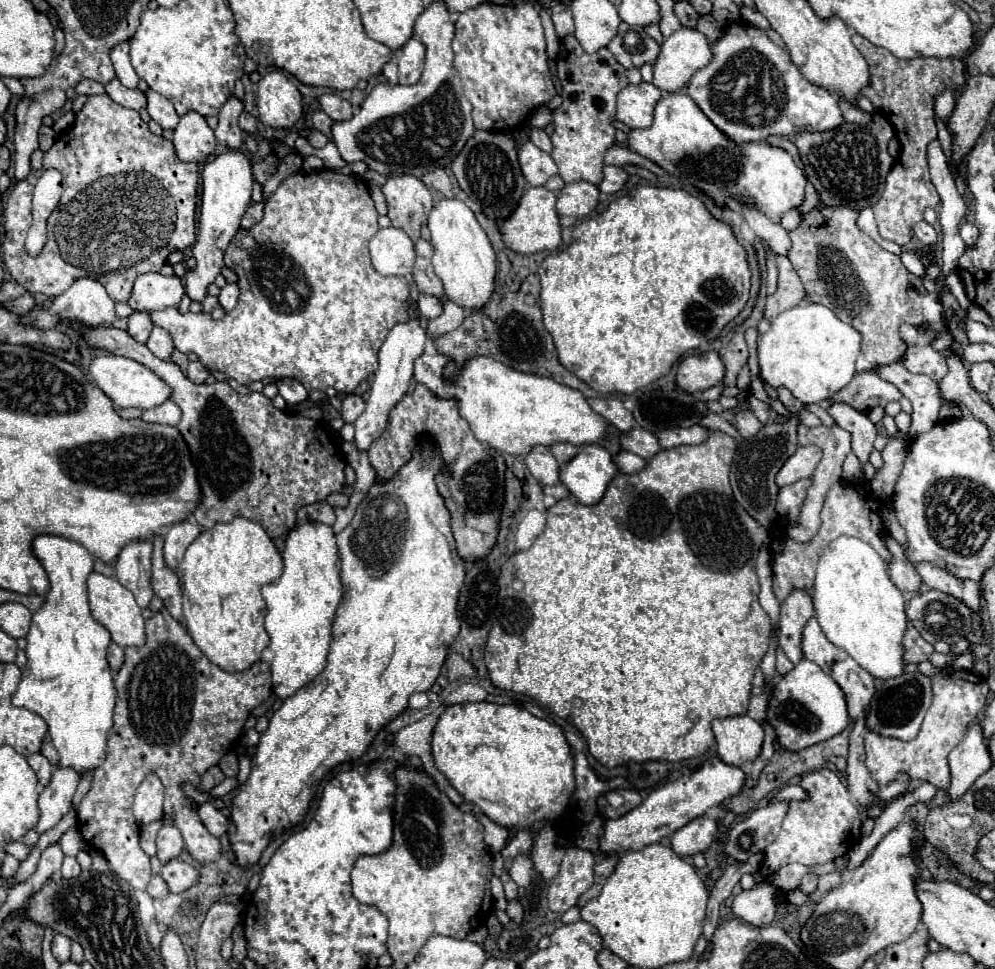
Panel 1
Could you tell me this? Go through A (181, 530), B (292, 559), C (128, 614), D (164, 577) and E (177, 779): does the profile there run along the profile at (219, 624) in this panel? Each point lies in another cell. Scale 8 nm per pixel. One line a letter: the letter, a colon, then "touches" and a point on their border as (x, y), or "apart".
A: touches (186, 550)
B: touches (265, 601)
C: apart
D: touches (181, 596)
E: touches (210, 659)

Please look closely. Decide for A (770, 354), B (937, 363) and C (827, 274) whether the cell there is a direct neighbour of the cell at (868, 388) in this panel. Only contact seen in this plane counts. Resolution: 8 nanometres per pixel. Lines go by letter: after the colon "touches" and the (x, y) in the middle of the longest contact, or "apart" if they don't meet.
A: touches (842, 388)
B: apart
C: touches (865, 372)

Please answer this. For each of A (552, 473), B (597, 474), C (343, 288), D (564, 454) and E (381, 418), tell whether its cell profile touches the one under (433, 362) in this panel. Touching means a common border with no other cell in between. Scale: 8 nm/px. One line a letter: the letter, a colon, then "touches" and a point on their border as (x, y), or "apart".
A: touches (537, 445)
B: touches (590, 443)
C: apart
D: touches (567, 442)
E: touches (413, 364)

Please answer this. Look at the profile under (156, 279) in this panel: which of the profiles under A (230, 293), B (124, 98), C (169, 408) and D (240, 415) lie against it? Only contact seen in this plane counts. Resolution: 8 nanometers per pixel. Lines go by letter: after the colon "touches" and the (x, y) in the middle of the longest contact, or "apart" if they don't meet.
A: apart
B: apart
C: apart
D: apart

